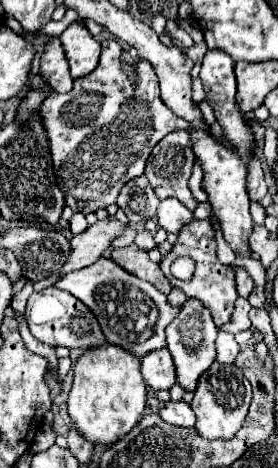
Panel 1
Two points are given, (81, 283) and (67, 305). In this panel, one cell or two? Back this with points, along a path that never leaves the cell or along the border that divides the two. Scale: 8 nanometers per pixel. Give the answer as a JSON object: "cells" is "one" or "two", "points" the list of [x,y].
{"cells":"two","points":[[55,285],[61,290],[70,292],[93,311],[105,335],[106,343]]}

